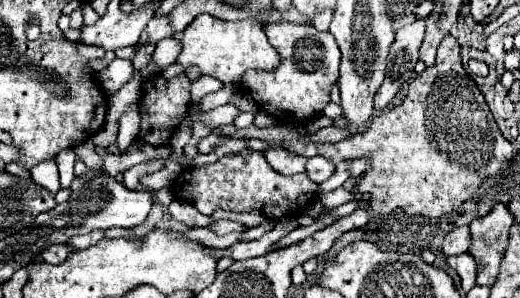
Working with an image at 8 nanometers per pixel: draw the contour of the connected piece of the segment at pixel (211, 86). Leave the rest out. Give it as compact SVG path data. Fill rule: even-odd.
M202 76L197 81L191 83L191 103L197 104L205 95L214 93L222 89L224 84L211 76Z

